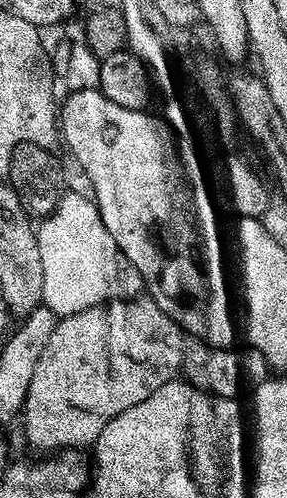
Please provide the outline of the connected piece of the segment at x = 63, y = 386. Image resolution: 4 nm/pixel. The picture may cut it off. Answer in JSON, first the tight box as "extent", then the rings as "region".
{"extent":[20,295,268,455],"region":[[[139,295],[129,299],[111,299],[104,305],[88,307],[84,311],[63,317],[56,323],[52,336],[48,339],[48,344],[44,347],[36,367],[32,367],[32,383],[28,383],[28,395],[20,414],[20,421],[23,421],[22,429],[26,432],[26,441],[32,448],[39,449],[39,454],[42,455],[53,455],[64,449],[85,450],[85,445],[86,448],[93,446],[94,440],[100,435],[100,431],[104,431],[104,427],[108,427],[108,423],[112,419],[116,419],[116,415],[120,415],[120,411],[128,411],[128,407],[136,407],[136,403],[148,399],[148,395],[152,395],[152,391],[164,387],[169,381],[184,381],[187,385],[195,385],[196,388],[215,397],[241,398],[242,392],[245,394],[247,391],[253,391],[257,385],[268,380],[266,356],[258,352],[257,349],[246,347],[243,350],[243,353],[237,353],[239,350],[234,347],[208,345],[191,333],[184,332],[167,313],[160,311],[160,307],[149,295]]]}

